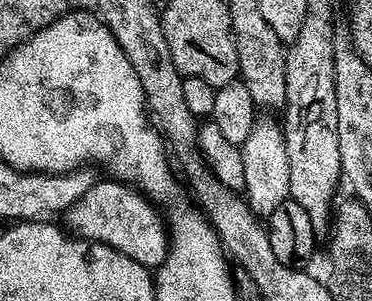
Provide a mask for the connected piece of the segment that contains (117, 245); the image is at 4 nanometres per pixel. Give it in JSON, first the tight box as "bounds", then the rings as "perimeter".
{"bounds":[67,179,170,270],"perimeter":[[[115,179],[107,180],[97,180],[86,191],[86,195],[82,195],[82,199],[67,209],[67,228],[83,240],[100,241],[103,245],[122,251],[122,255],[134,259],[134,263],[142,263],[148,270],[155,270],[168,254],[170,233],[166,221],[164,223],[160,218],[156,210],[159,208],[139,189]]]}

